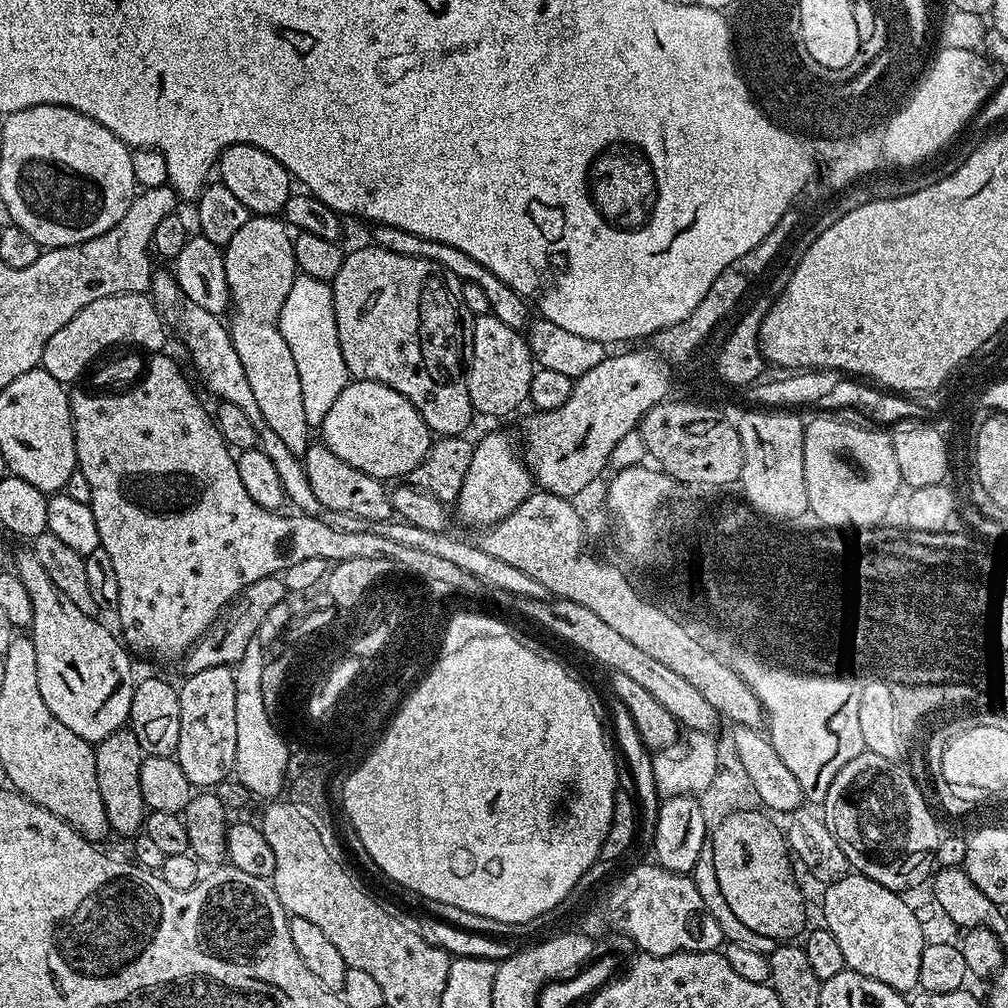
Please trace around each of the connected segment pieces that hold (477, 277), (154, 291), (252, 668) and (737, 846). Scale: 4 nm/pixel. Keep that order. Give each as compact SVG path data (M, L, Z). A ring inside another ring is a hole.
M377 224L371 230L373 231L371 243L375 247L385 248L394 254L406 254L414 258L426 258L430 262L438 262L463 283L481 287L486 293L491 315L496 316L498 322L506 322L506 326L517 330L527 329L530 323L530 315L528 316L530 308L524 297L519 296L510 286L506 286L506 282L502 282L502 278L495 276L486 266L482 266L482 262L474 262L474 258L470 258L470 254L458 250L458 246L446 246L446 242L434 242L430 238L410 234L410 230L398 230L394 226L386 226L385 224Z
M153 271L152 286L150 295L156 309L160 311L160 317L169 329L172 328L184 339L184 344L188 347L188 352L192 355L192 360L196 363L196 372L200 375L200 380L213 392L220 402L234 402L234 406L240 407L249 416L254 430L258 430L259 448L270 458L270 463L274 465L274 471L278 474L278 479L282 482L287 503L293 504L293 509L299 510L306 516L322 517L326 526L334 526L338 530L362 530L366 527L366 522L352 514L342 514L341 512L325 512L322 502L314 498L314 490L310 490L310 478L304 469L304 463L294 454L290 454L290 449L286 447L286 442L266 426L266 418L262 418L262 410L258 410L258 402L254 399L254 393L250 390L250 382L246 379L246 369L242 367L242 361L238 359L238 350L234 350L234 342L229 325L221 317L210 314L210 310L202 310L202 306L194 306L186 294L182 294L182 286L178 286L175 275L171 271Z
M259 639L252 640L250 646L246 646L240 661L234 666L236 674L236 685L234 686L234 723L236 723L238 729L238 750L236 751L234 776L253 797L268 796L267 798L276 798L283 793L280 791L286 788L284 775L286 774L288 744L279 729L274 726L274 722L270 720L270 715L266 712L265 703L262 698L261 677L266 655L264 655L264 648L260 643Z
M760 810L731 812L711 829L710 841L718 874L718 886L722 888L727 905L734 910L734 916L744 925L750 926L750 930L768 937L773 942L788 942L796 938L800 931L799 936L805 931L804 896L800 893L800 884L796 881L795 874L792 873L794 860L790 855L785 833L776 829L776 824L772 821L775 819L771 815L758 811Z

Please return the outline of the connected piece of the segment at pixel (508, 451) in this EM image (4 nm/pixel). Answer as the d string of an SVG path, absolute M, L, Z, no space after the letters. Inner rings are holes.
M488 432L479 441L475 441L470 458L470 470L462 490L454 502L454 512L460 515L464 524L475 530L491 528L502 518L510 515L515 508L522 506L525 498L532 495L534 481L527 464L518 455L518 448L504 432Z

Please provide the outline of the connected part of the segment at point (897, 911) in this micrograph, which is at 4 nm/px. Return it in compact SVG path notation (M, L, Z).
M849 874L834 881L823 889L823 927L834 936L842 950L844 967L849 972L857 972L866 978L886 982L895 992L911 993L918 985L918 966L922 962L924 940L919 922L921 917L907 904L899 892L892 892L886 886L859 874Z

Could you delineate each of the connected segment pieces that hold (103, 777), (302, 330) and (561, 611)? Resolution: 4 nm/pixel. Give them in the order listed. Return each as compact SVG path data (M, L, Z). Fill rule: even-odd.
M125 726L110 734L110 738L101 740L95 745L95 750L98 794L102 794L102 806L106 806L109 829L120 836L139 833L144 827L146 809L142 798L142 784L138 782L145 754L142 746L138 746L138 738L134 738L131 727Z
M303 274L296 275L290 286L290 294L286 294L286 302L282 302L278 327L282 338L286 338L286 346L290 346L290 354L294 354L294 366L298 366L298 378L302 382L302 407L306 410L308 427L312 430L319 429L330 406L334 406L338 394L342 394L342 390L350 382L348 367L342 358L342 346L338 346L338 326L334 322L331 283Z
M559 598L549 599L547 602L536 602L531 605L532 616L540 624L545 624L554 635L568 644L573 644L580 652L585 652L592 660L597 660L602 667L612 672L621 672L627 677L638 682L643 689L648 690L669 711L678 725L683 726L688 732L715 733L718 714L686 678L674 674L662 662L650 658L650 654L638 650L634 642L626 642L618 630L613 630L594 610L586 610L586 606L578 606L578 602L570 602Z

